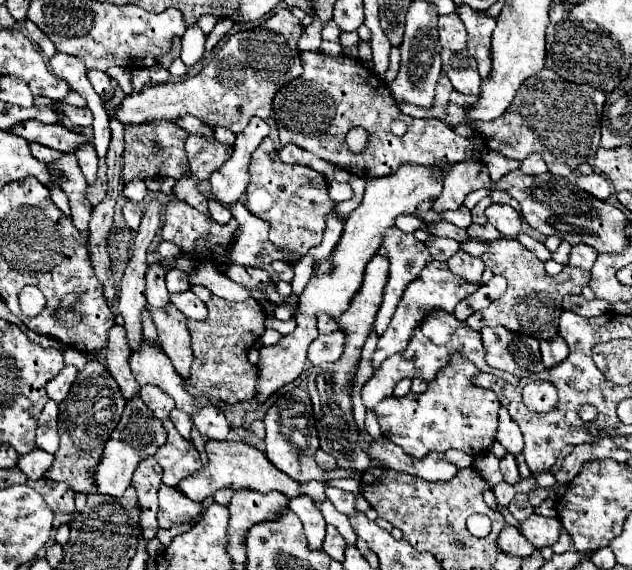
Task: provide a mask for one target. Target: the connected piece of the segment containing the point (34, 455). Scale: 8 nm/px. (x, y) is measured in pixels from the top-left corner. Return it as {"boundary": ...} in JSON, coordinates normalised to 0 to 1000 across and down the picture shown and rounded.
{"boundary":[[[57,786],[44,796],[35,796],[28,807],[28,821],[47,839],[47,842],[63,842],[70,839],[70,832],[76,828],[76,821],[82,818],[82,796]]]}

